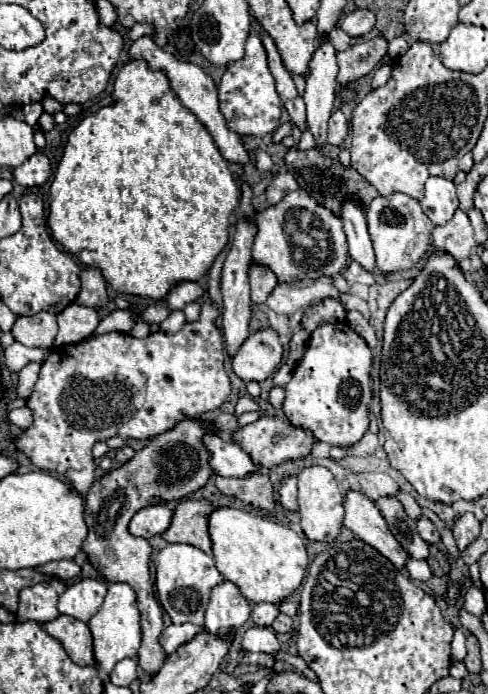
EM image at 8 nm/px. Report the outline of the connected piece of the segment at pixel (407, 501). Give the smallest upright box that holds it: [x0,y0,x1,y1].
[394,490,420,520]

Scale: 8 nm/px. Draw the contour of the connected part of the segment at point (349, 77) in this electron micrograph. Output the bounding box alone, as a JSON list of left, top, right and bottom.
[338,36,388,86]

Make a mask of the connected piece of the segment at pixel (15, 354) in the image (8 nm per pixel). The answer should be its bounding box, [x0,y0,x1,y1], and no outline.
[4,342,50,372]

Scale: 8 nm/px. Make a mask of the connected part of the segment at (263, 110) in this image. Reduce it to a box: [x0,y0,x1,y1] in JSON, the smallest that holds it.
[218,36,282,136]

